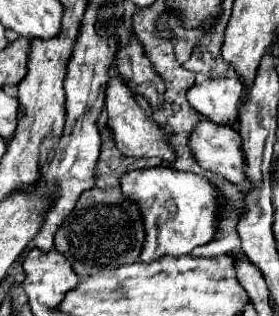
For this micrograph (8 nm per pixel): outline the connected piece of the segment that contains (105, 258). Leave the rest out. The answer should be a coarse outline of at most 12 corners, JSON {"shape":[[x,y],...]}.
{"shape":[[105,129],[105,171],[57,229],[55,249],[87,279],[137,263],[145,227],[121,191],[127,159]]}

